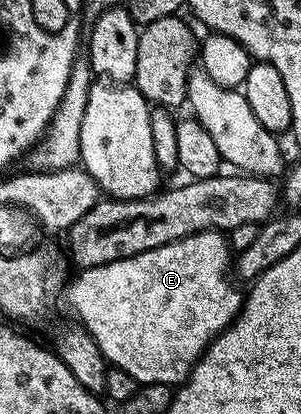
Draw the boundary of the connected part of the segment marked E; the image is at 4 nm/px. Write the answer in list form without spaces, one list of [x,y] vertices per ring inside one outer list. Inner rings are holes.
[[[197,231],[180,241],[108,265],[87,267],[77,274],[64,291],[65,301],[70,302],[78,318],[75,320],[94,338],[107,364],[128,373],[139,385],[159,383],[174,387],[185,383],[206,346],[242,310],[244,295],[241,290],[238,292],[239,284],[232,278],[232,252],[227,236],[221,231]]]

